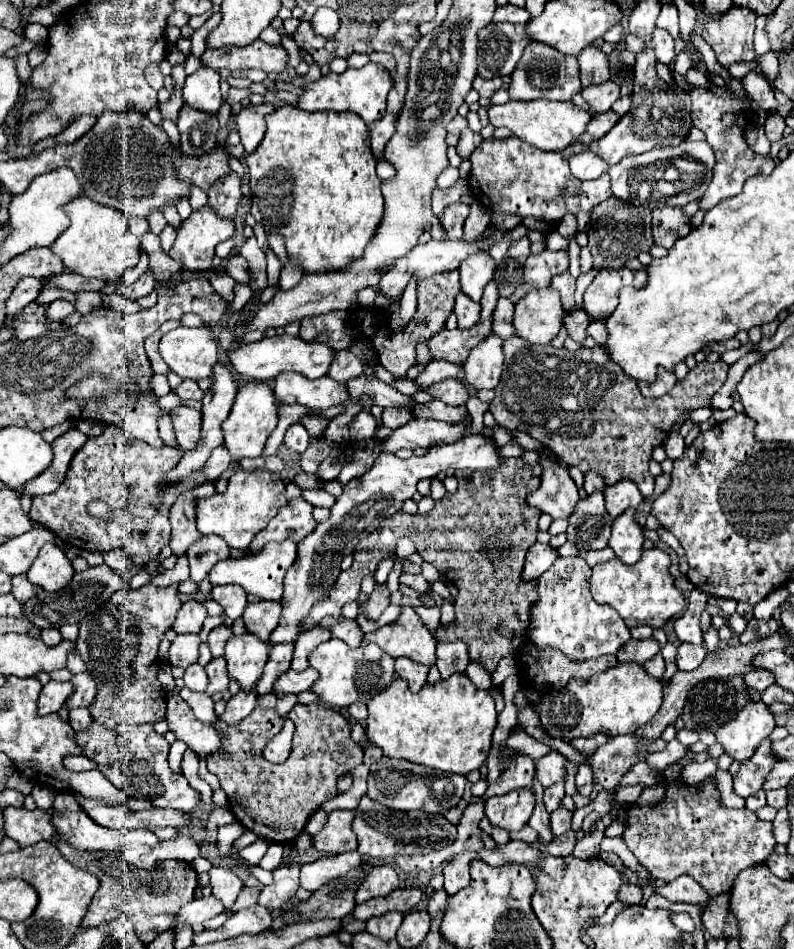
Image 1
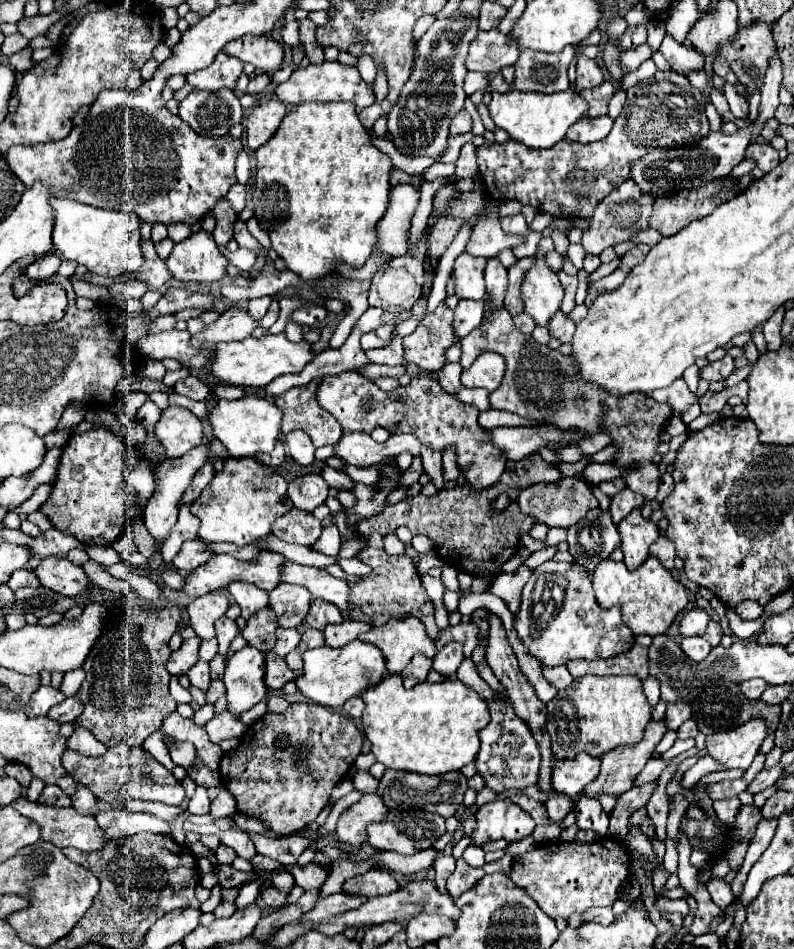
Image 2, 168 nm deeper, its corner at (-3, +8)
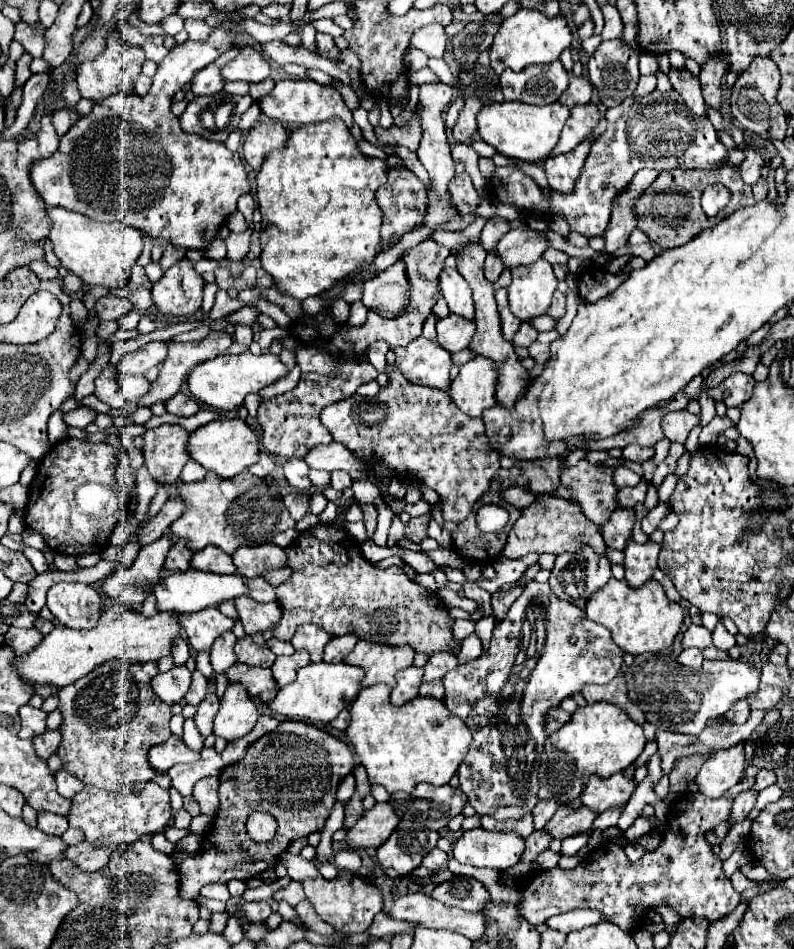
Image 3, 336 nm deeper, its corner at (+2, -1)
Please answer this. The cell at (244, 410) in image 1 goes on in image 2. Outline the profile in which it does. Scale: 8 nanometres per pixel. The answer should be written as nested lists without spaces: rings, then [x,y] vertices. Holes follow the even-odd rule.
[[[249,395],[239,401],[219,399],[211,407],[207,421],[213,429],[213,437],[219,439],[235,459],[253,457],[257,453],[271,453],[277,443],[277,435],[281,433],[281,409],[277,409],[271,399],[259,395]]]

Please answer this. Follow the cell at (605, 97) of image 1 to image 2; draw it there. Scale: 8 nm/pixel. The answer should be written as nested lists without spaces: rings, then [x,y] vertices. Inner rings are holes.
[[[605,81],[599,87],[585,89],[581,93],[581,97],[589,103],[589,111],[583,115],[583,119],[595,119],[595,117],[607,115],[607,105],[609,105],[609,99],[613,97],[615,91],[617,91],[617,85],[613,81]]]

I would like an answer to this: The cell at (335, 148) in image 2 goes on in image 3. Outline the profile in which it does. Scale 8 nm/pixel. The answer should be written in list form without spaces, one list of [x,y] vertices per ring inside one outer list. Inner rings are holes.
[[[340,118],[292,130],[288,136],[288,146],[268,154],[256,176],[256,198],[258,210],[262,214],[260,262],[262,268],[274,278],[274,286],[296,300],[304,300],[330,290],[338,280],[344,280],[350,272],[372,262],[380,248],[382,226],[376,190],[386,180],[388,166],[376,158],[372,164],[372,158],[358,150],[354,136],[344,126],[344,122],[340,122]]]

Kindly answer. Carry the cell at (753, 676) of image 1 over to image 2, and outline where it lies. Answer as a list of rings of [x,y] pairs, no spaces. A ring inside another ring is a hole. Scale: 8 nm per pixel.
[[[749,679],[749,681],[741,683],[741,693],[749,701],[757,701],[765,689],[767,689],[767,683],[763,679]]]

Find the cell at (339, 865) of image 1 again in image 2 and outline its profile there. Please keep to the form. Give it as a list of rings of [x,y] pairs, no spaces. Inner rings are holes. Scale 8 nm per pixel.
[[[309,863],[309,865],[305,865],[305,867],[293,865],[293,867],[291,867],[291,875],[295,877],[295,885],[297,885],[297,881],[299,881],[301,885],[305,885],[305,887],[301,887],[303,891],[319,889],[319,887],[323,885],[323,881],[327,879],[325,869],[321,869],[321,867],[315,865],[315,863]]]

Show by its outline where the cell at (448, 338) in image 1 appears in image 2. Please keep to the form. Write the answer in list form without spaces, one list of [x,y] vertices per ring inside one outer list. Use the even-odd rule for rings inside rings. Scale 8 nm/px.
[[[489,259],[487,261],[485,283],[487,283],[487,293],[489,293],[493,309],[499,309],[503,305],[505,285],[507,285],[507,269],[499,263],[499,259]]]

